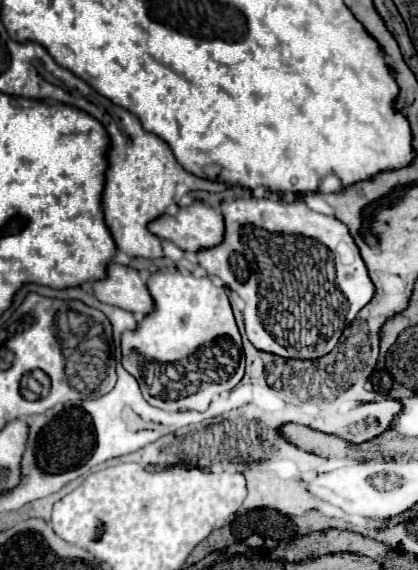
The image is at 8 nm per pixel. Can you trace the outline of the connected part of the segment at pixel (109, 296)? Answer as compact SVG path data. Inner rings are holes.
M109 262L107 276L103 280L91 282L91 286L93 296L105 304L123 308L133 314L149 314L153 310L151 294L133 266Z

